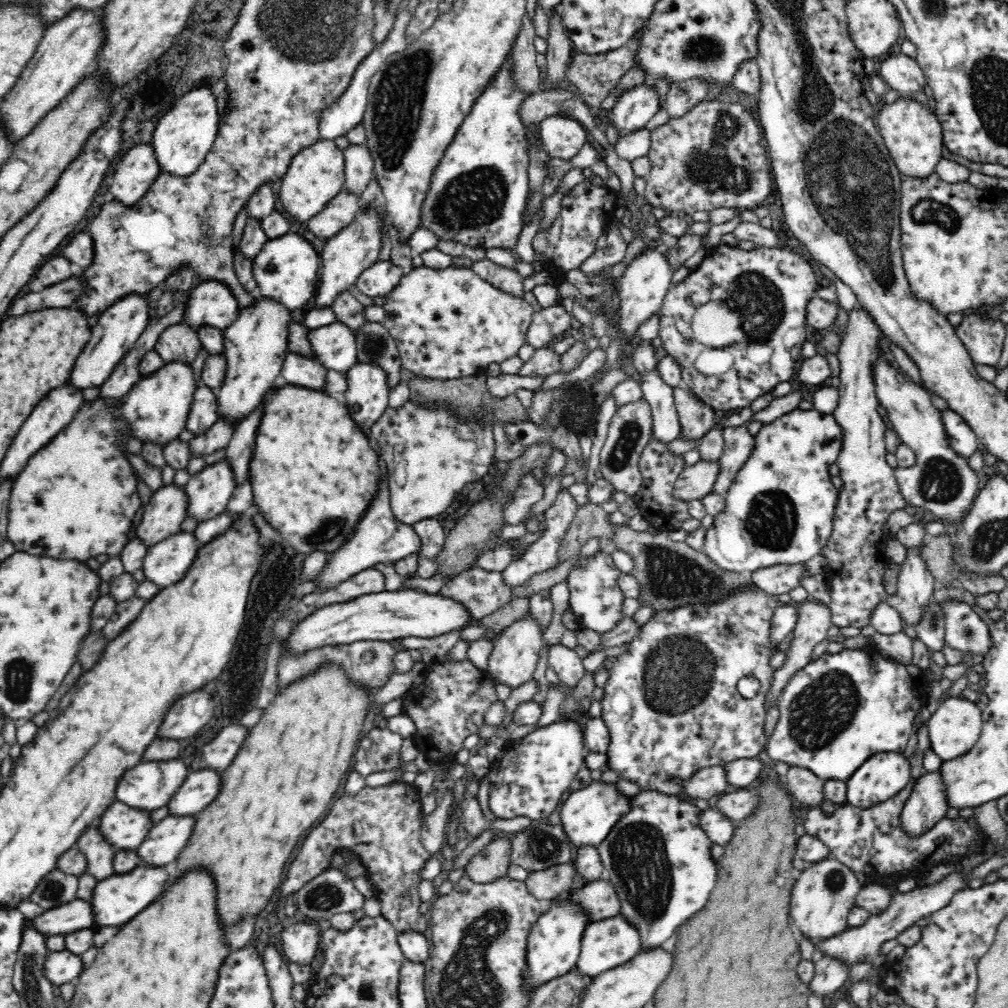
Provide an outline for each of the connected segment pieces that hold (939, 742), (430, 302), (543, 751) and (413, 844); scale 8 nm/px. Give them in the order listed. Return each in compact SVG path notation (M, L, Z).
M949 697L928 720L929 748L939 756L942 762L958 758L972 750L980 738L983 725L982 712L978 709L977 703L958 697Z
M414 266L383 297L383 303L381 308L385 318L382 324L396 341L402 368L414 373L414 376L442 381L486 373L492 362L500 364L516 356L520 346L525 343L526 333L535 314L526 299L504 293L466 267L449 266L436 270L427 266Z
M561 717L550 722L549 726L536 728L531 734L515 740L514 747L508 749L501 760L490 766L490 810L502 819L528 816L533 823L546 821L570 792L569 787L578 771L585 767L584 759L587 752L583 737L582 726L577 721Z
M402 780L380 788L366 786L352 798L340 797L324 820L302 842L294 862L290 862L282 888L286 892L298 892L307 882L329 868L334 854L348 848L367 868L367 875L377 889L381 915L395 926L397 934L424 933L428 919L418 913L421 904L418 885L422 881L420 870L431 854L421 843L423 816L419 790Z

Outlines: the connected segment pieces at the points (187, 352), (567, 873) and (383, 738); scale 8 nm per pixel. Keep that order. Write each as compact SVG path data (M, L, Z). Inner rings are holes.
M181 322L162 330L153 349L162 357L165 366L170 363L191 366L202 349L202 345L198 339L197 330Z
M572 863L557 864L543 871L529 873L525 883L532 896L558 899L579 884L578 875Z
M374 728L360 740L355 752L354 770L365 778L368 774L400 766L400 748L404 737L387 729Z

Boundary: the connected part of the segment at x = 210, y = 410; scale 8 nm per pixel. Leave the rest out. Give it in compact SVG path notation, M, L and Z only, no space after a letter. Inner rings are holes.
M206 385L198 387L194 392L185 429L193 436L202 436L217 421L217 414L216 391Z

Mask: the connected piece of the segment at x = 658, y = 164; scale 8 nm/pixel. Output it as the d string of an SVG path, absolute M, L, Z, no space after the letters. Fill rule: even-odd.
M718 99L709 102L700 101L683 117L670 118L666 124L651 132L651 147L647 154L648 159L650 159L651 170L650 173L645 176L645 199L652 207L669 210L672 214L677 215L687 213L688 216L692 216L698 211L706 211L709 213L716 208L728 208L736 211L752 210L754 207L757 208L771 194L770 188L772 188L772 182L774 180L773 175L770 173L771 162L768 160L768 155L766 155L766 146L764 146L764 144L766 144L766 142L762 140L762 130L760 130L760 126L756 124L756 120L754 120L750 112L744 108L744 106L720 102Z

